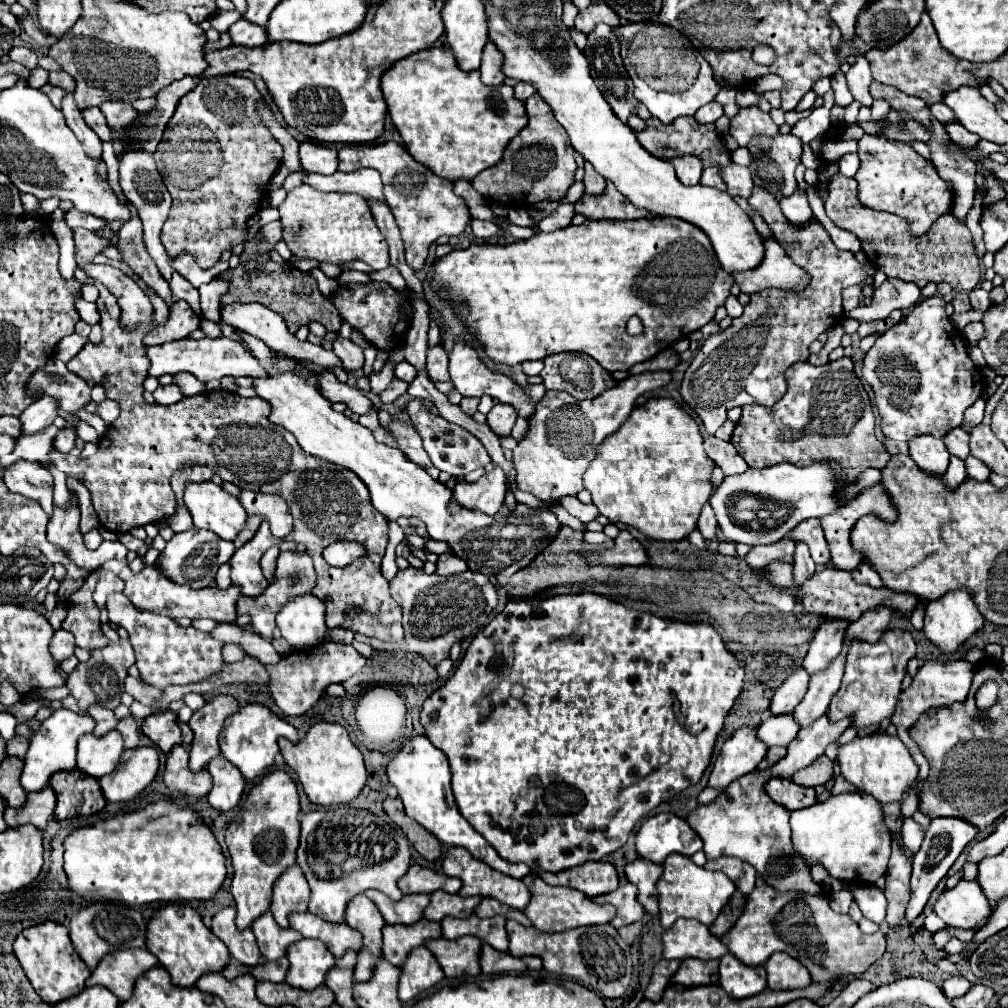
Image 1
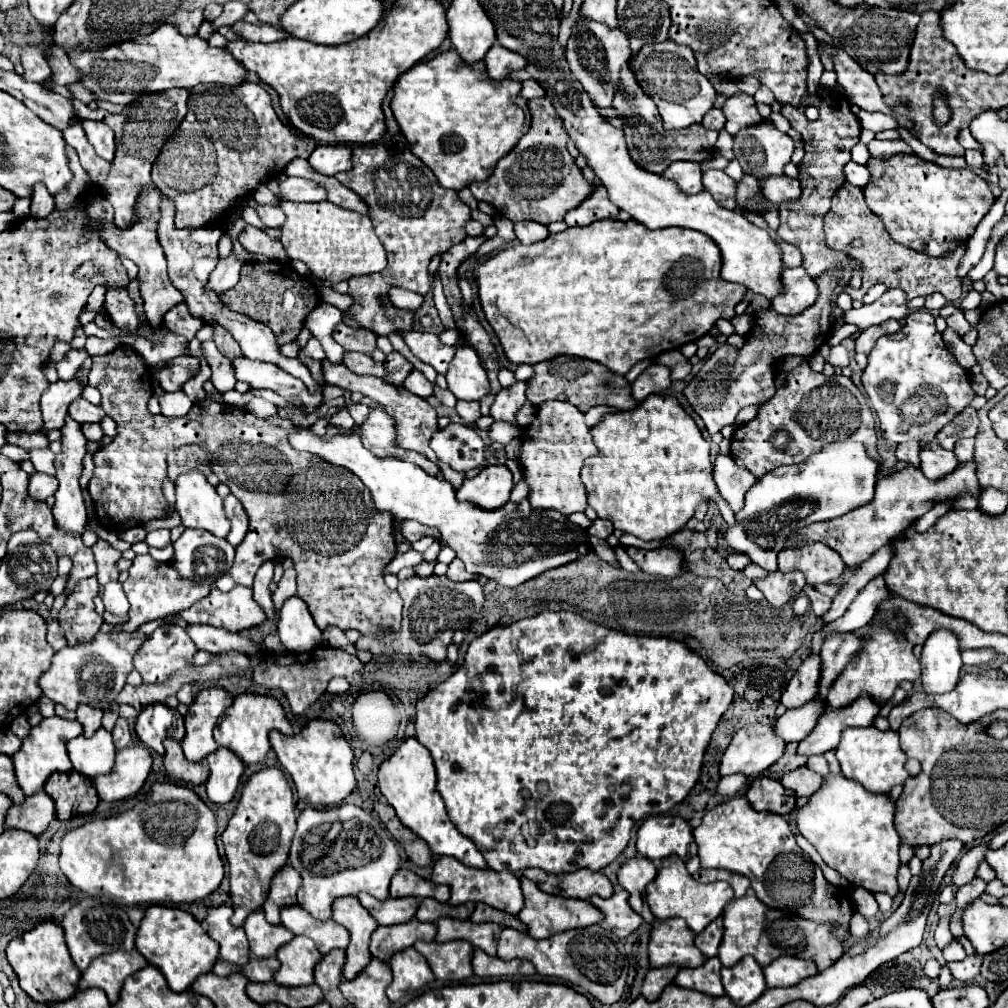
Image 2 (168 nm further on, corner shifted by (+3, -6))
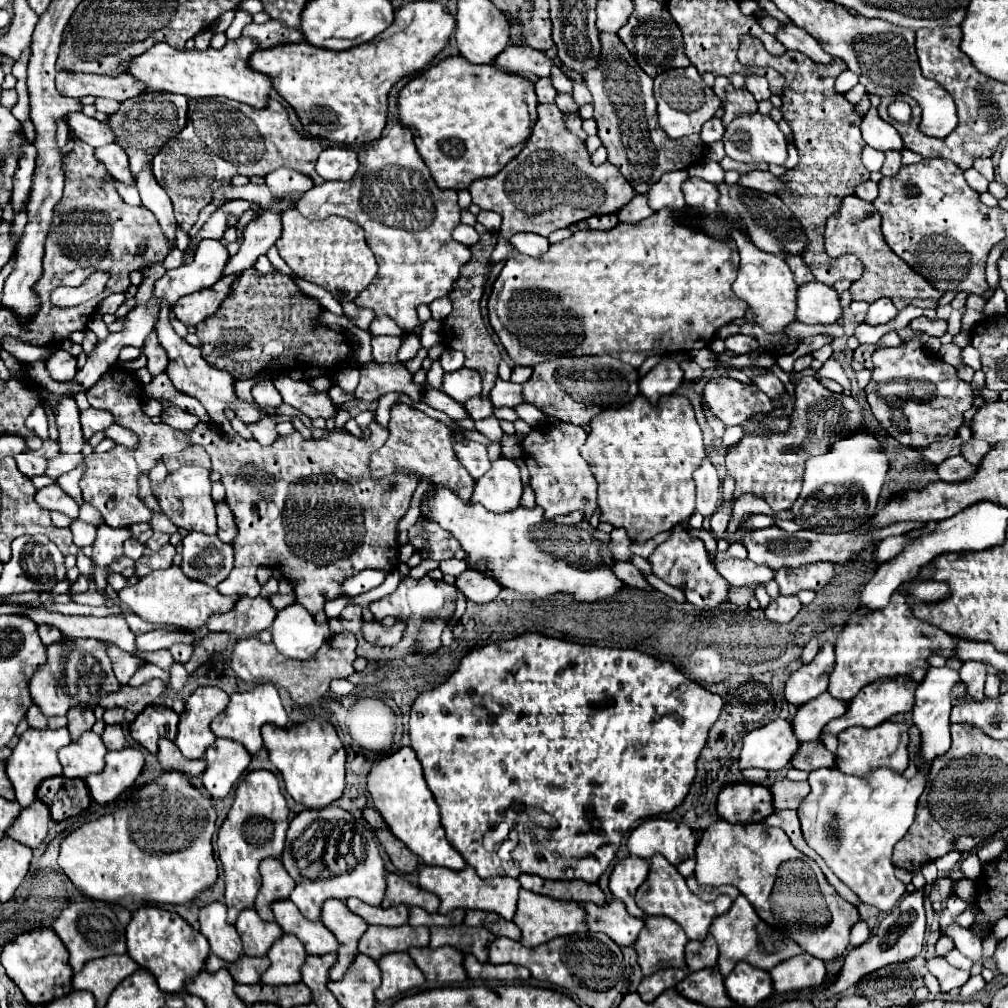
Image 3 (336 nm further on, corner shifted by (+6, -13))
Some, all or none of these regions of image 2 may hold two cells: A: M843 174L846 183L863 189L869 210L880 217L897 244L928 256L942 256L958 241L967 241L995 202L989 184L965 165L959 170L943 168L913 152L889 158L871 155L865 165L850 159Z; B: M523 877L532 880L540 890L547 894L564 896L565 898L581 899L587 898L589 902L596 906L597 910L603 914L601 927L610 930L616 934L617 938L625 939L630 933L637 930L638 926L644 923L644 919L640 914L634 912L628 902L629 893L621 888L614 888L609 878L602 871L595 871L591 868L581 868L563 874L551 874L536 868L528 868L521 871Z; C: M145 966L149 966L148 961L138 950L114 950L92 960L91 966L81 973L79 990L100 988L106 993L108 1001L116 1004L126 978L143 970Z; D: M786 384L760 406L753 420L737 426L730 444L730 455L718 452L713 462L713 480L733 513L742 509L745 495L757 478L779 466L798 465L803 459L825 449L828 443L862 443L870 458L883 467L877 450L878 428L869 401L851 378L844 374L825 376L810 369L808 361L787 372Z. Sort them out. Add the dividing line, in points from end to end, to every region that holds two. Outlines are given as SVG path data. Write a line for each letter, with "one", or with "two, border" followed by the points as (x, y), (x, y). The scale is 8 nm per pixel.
A: two, border (866, 164), (870, 178), (863, 188)
B: two, border (614, 888), (605, 898), (594, 894), (589, 899)
C: one
D: two, border (731, 454), (733, 461), (737, 465), (747, 469), (756, 478)

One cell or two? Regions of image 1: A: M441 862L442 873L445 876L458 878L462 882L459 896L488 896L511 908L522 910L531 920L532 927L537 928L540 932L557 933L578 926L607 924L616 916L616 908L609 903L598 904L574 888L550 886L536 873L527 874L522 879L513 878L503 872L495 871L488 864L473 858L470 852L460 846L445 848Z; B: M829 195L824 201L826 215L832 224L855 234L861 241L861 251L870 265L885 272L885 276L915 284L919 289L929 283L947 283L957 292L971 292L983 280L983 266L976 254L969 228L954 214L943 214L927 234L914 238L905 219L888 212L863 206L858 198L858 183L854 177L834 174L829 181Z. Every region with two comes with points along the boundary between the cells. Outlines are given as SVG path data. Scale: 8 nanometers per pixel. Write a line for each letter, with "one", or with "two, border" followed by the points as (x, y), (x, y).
A: two, border (522, 879), (521, 881), (530, 894), (523, 910)
B: one

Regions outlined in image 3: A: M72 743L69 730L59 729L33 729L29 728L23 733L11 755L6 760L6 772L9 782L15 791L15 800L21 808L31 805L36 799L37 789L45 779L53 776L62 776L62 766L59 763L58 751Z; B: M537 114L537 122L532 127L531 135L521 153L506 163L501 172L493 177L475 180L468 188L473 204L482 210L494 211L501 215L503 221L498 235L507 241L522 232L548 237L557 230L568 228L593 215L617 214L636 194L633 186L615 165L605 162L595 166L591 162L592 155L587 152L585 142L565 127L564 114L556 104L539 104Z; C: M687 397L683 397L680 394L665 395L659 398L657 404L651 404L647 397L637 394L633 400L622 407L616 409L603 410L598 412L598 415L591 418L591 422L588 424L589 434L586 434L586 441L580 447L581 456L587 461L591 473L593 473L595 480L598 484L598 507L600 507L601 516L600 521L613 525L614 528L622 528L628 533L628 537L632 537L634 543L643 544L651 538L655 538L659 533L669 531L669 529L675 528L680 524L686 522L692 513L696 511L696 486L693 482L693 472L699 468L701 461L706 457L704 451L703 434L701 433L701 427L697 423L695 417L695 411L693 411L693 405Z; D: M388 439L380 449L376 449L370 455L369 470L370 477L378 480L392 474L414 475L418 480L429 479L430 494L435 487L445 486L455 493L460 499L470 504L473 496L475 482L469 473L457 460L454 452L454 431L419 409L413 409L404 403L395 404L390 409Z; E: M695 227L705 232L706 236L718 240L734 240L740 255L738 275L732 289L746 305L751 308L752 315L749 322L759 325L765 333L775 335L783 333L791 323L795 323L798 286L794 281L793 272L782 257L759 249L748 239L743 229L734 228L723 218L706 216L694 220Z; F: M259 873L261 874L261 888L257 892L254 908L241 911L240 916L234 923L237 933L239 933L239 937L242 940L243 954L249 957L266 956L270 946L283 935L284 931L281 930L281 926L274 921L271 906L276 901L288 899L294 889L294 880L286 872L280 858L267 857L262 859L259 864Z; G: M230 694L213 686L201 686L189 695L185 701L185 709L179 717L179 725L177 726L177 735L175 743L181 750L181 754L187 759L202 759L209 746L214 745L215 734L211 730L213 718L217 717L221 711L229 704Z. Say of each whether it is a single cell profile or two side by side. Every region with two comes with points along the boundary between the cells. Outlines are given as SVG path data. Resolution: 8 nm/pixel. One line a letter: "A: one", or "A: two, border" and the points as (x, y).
A: one
B: one
C: one
D: one
E: one
F: two, border (254, 907), (254, 910), (263, 920), (273, 920)
G: one

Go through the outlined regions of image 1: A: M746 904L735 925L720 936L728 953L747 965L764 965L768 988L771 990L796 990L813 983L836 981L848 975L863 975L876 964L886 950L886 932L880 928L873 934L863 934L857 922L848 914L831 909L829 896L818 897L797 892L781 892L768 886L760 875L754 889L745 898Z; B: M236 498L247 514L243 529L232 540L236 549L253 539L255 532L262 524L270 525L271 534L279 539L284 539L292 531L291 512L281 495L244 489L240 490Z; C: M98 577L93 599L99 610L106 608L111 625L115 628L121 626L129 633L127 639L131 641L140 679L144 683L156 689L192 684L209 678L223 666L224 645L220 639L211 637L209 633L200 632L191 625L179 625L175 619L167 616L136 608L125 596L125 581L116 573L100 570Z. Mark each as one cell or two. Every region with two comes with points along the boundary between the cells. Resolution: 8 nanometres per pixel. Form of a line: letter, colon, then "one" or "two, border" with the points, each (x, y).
A: two, border (764, 964), (776, 951), (785, 951), (798, 959), (808, 969), (812, 980)
B: one
C: two, border (123, 591), (113, 591), (106, 598), (106, 607)

